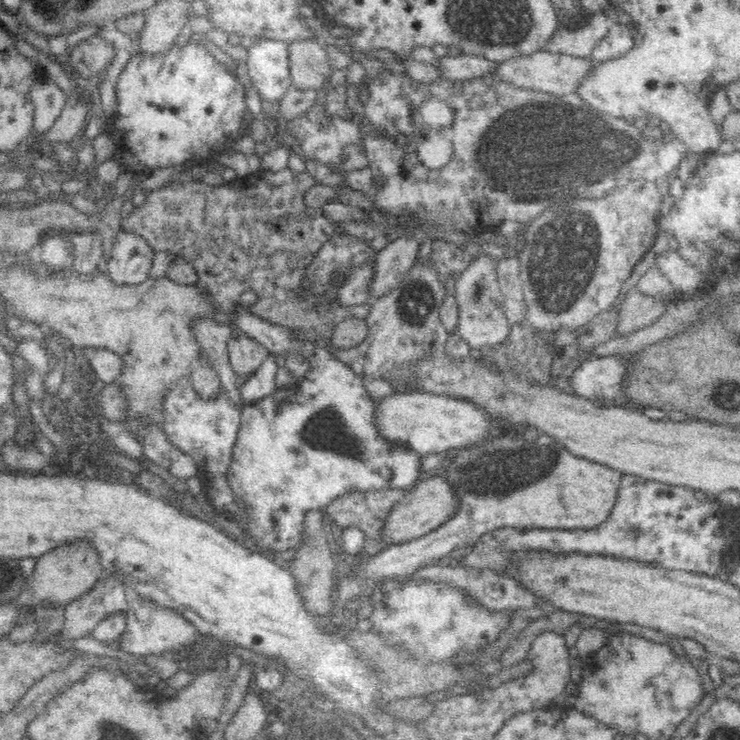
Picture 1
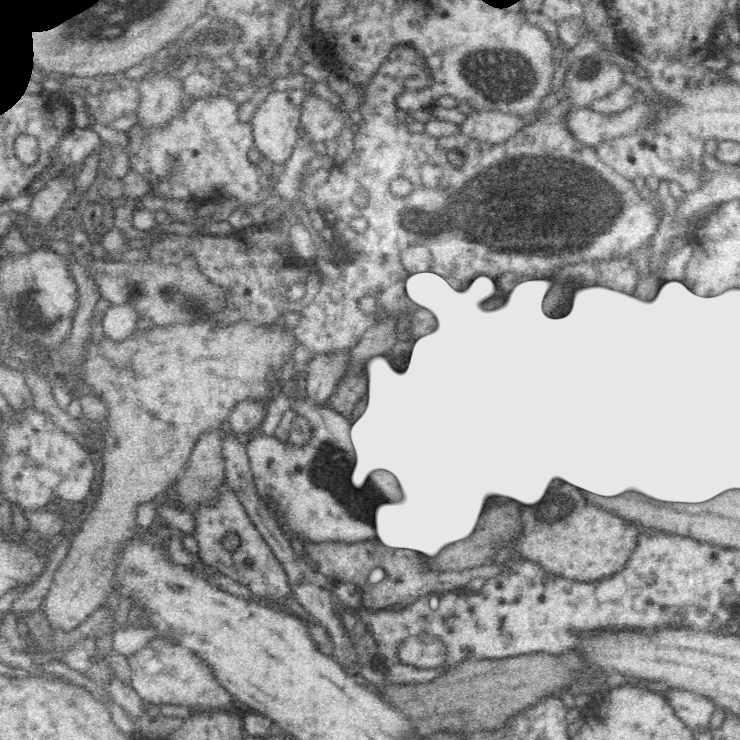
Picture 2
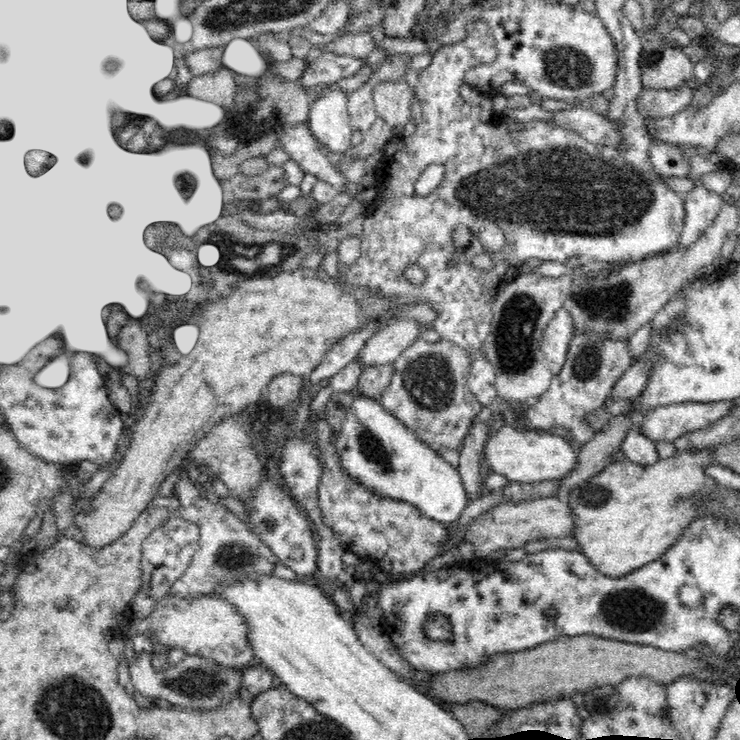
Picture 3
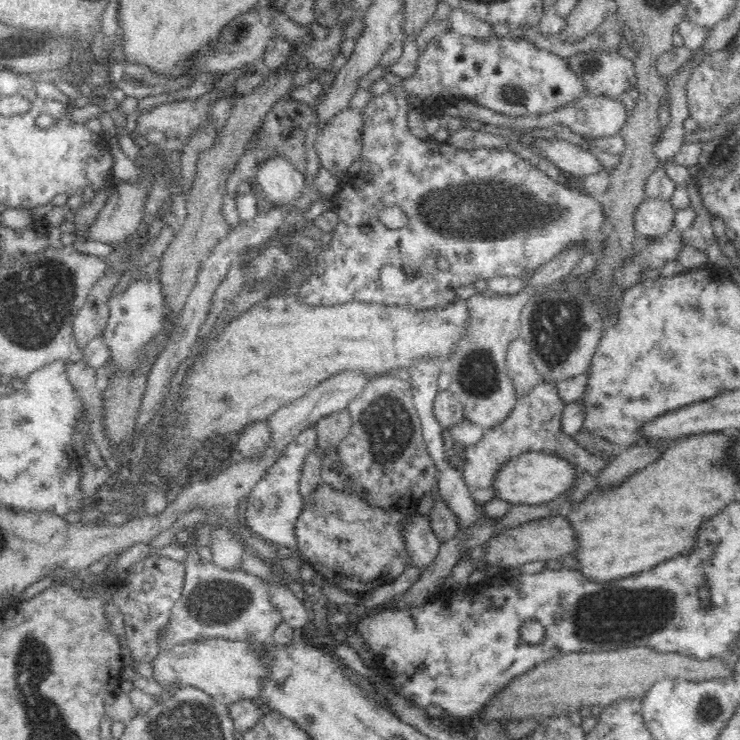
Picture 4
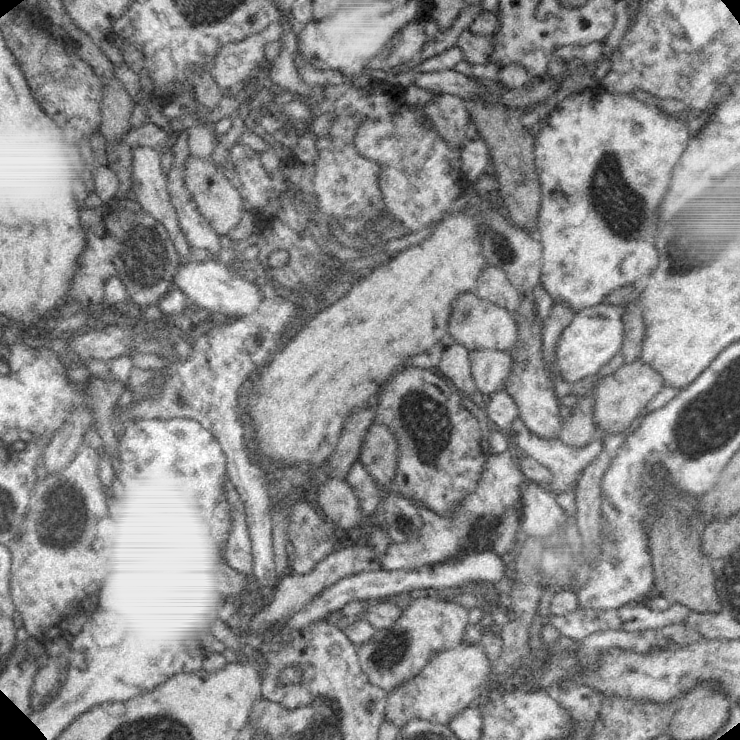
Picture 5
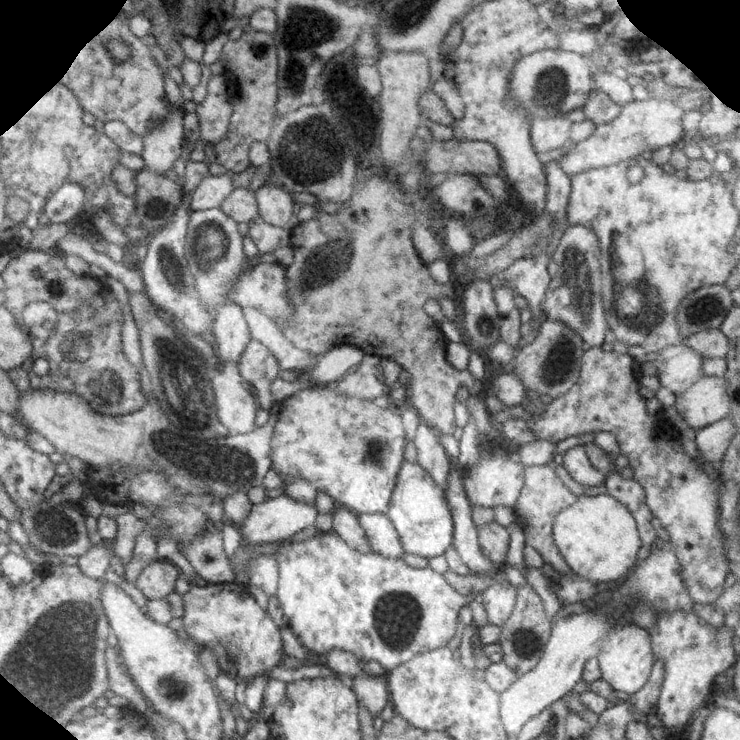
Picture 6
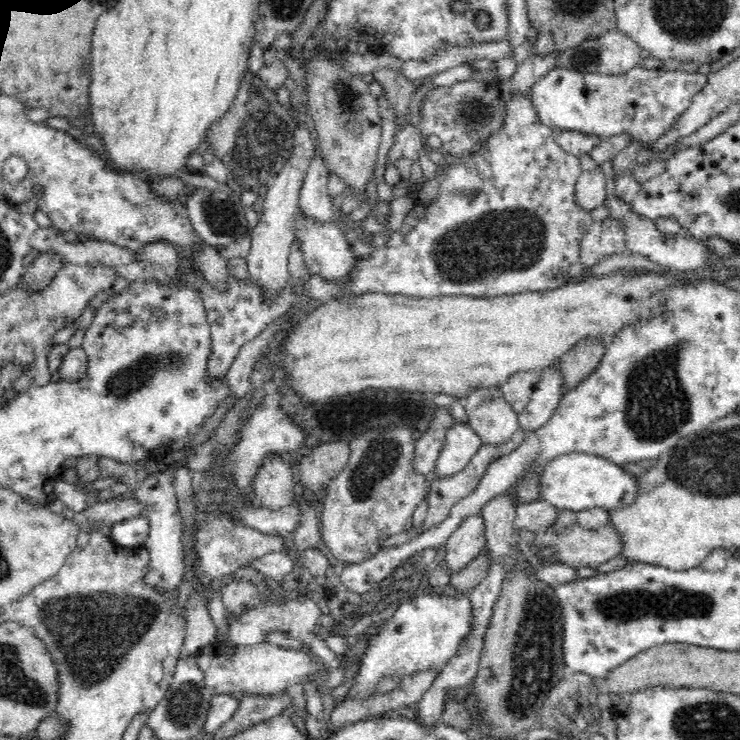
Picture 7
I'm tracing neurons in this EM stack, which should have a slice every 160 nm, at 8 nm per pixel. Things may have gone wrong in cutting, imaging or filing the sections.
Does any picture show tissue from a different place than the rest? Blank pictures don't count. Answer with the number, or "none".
6

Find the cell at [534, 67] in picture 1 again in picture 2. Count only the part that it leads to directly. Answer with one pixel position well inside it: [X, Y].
[590, 128]

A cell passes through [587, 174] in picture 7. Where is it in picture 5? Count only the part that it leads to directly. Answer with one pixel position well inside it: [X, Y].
[448, 113]

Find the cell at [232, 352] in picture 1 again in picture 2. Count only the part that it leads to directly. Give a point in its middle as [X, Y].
[248, 418]

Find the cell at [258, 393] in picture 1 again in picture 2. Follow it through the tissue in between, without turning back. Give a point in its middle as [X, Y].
[539, 201]

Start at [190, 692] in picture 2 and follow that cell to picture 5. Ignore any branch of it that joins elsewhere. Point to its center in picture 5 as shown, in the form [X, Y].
[450, 682]

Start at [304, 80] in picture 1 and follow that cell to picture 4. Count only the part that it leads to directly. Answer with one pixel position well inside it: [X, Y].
[339, 145]

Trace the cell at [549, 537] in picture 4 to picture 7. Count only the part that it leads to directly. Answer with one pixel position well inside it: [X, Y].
[579, 547]

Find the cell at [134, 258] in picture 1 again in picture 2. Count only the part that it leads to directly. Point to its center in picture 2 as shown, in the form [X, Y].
[120, 322]

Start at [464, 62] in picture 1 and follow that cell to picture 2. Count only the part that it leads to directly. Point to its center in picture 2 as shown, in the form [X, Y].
[490, 126]

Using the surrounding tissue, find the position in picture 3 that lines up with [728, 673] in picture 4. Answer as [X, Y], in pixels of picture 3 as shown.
[739, 673]

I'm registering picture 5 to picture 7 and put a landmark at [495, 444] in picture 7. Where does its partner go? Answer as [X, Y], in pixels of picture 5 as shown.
[514, 354]

